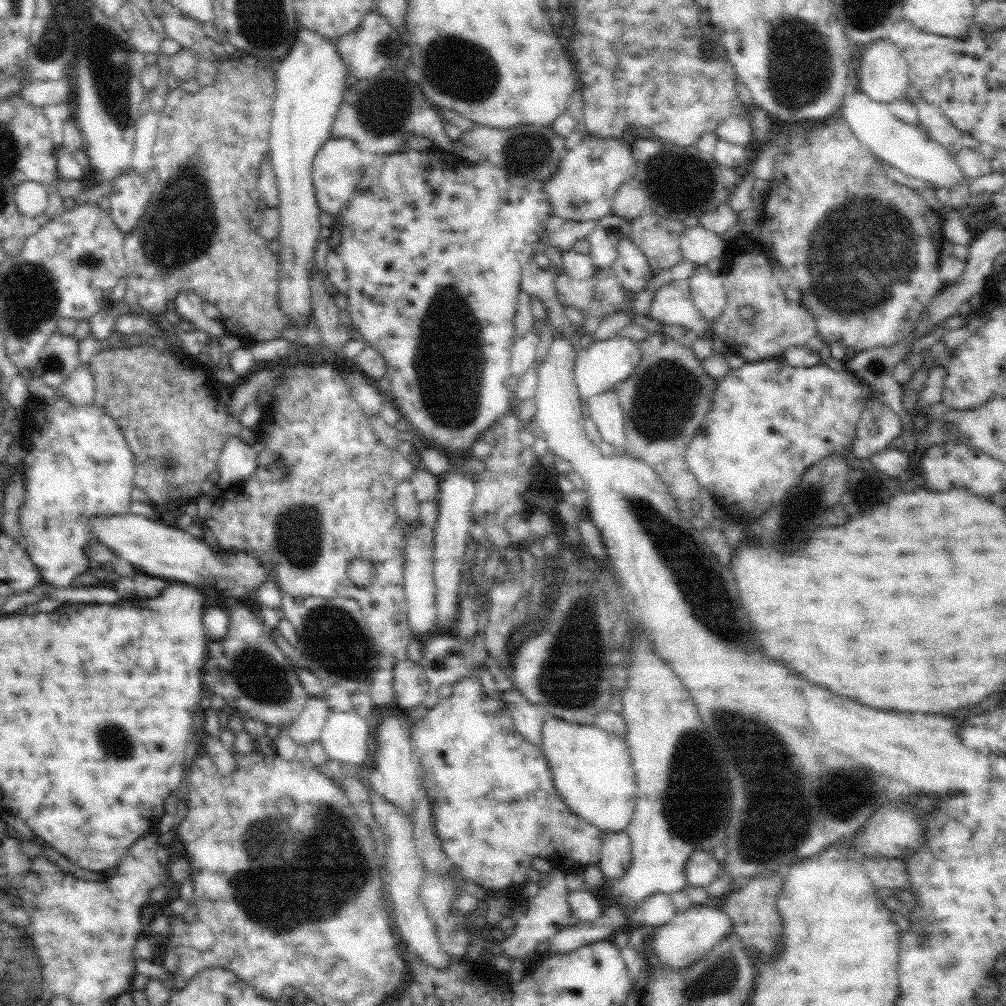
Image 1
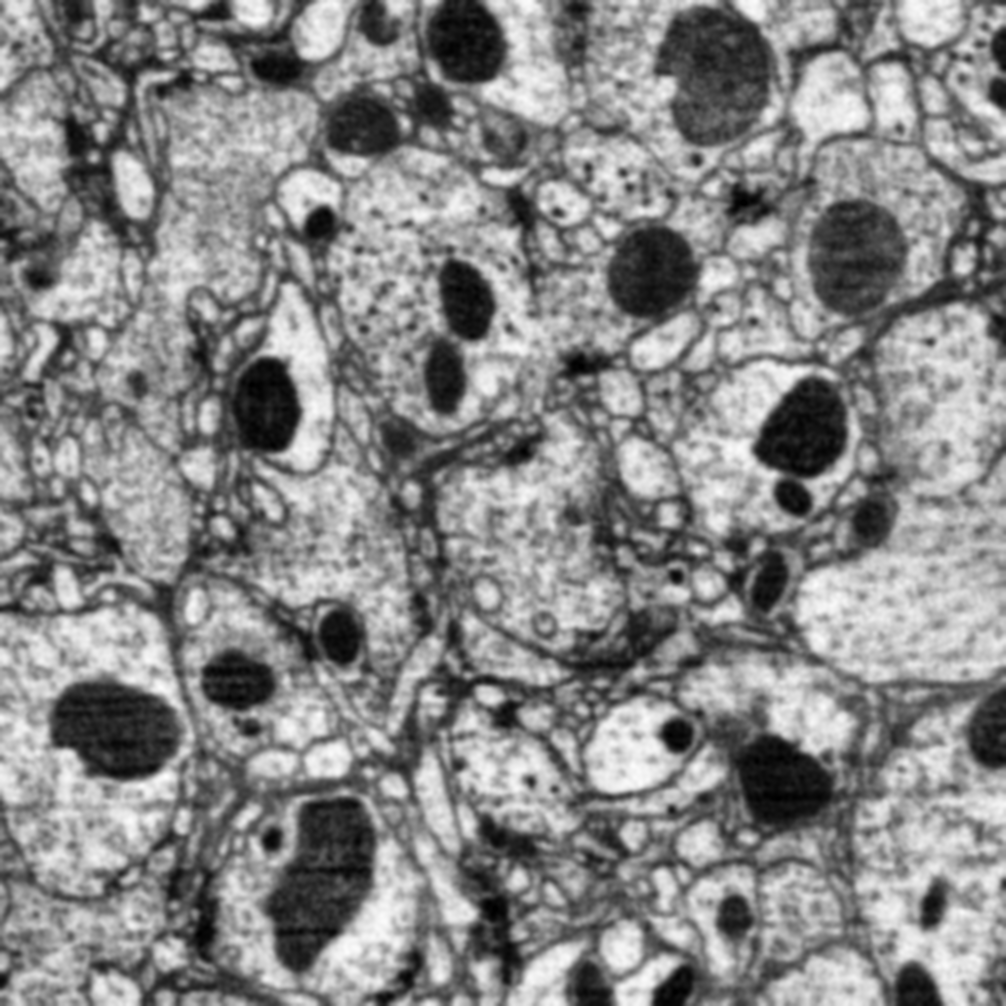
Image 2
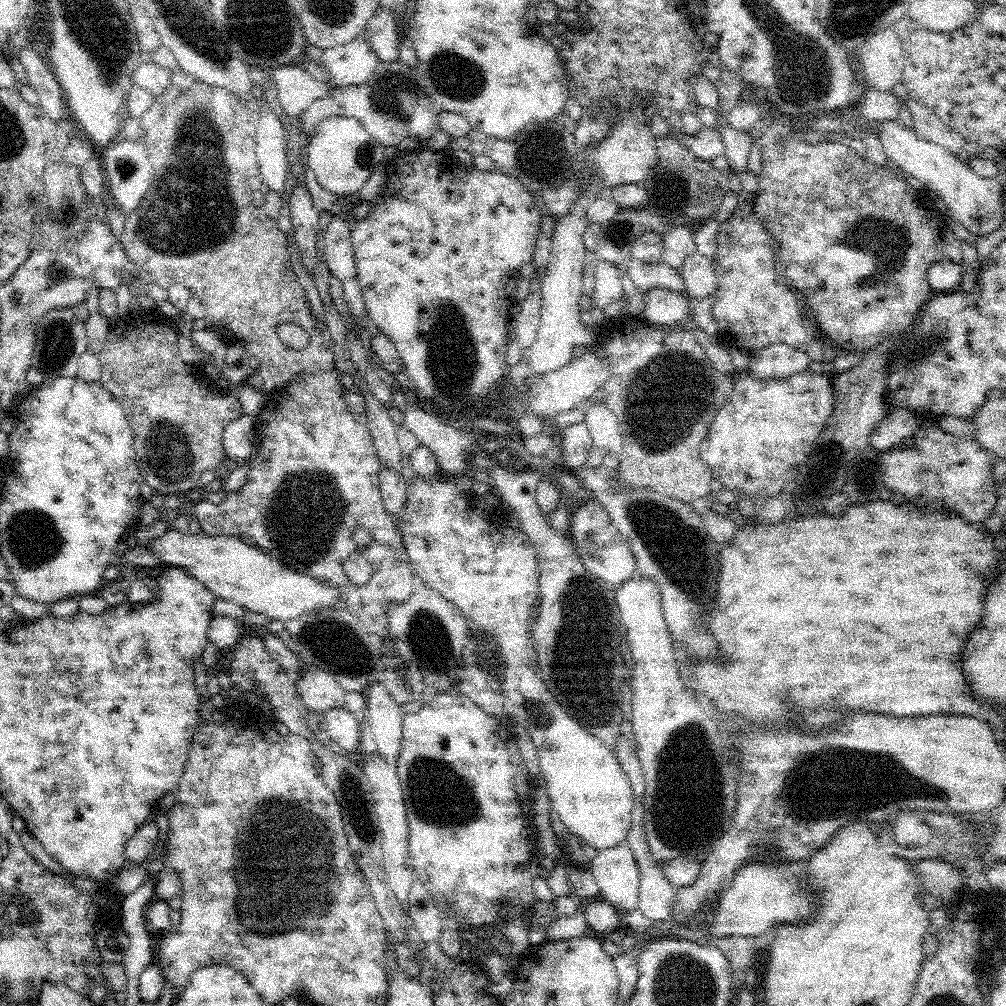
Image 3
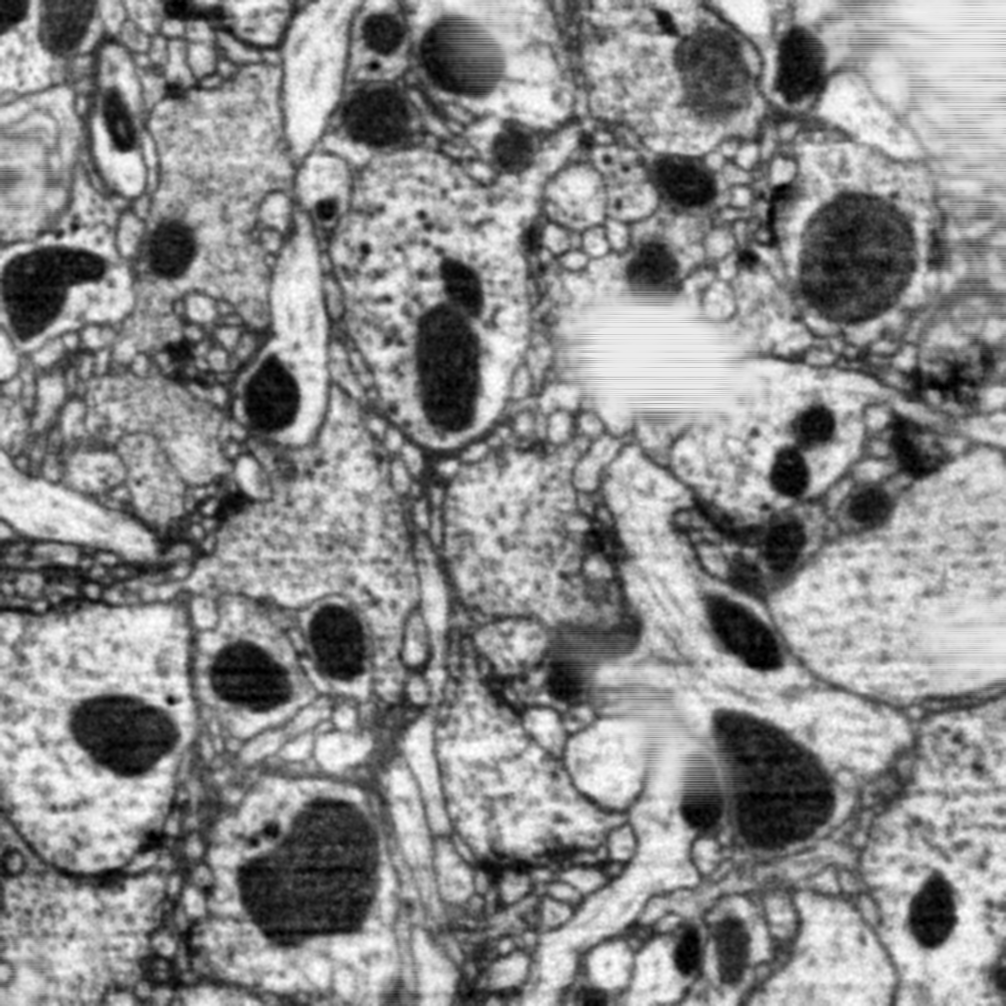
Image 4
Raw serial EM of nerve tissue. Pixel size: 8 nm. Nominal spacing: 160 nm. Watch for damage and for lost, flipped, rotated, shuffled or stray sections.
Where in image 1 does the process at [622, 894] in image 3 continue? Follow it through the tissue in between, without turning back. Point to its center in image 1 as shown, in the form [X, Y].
[615, 856]

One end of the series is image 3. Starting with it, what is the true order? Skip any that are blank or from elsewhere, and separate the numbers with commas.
3, 1, 4, 2

